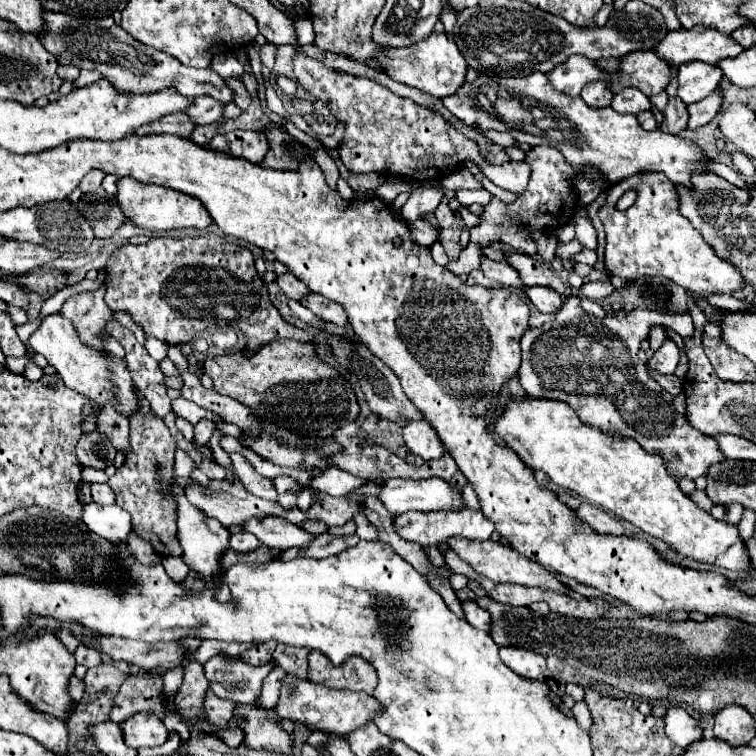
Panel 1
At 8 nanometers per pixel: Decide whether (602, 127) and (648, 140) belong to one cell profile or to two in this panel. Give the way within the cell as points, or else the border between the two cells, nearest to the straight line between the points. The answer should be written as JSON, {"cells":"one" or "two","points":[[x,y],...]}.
{"cells":"one","points":[[625,134]]}

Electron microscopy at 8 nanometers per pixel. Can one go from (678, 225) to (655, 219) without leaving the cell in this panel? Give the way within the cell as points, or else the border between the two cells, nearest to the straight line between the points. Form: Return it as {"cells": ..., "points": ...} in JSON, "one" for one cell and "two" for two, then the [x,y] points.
{"cells":"one","points":[[667,220]]}

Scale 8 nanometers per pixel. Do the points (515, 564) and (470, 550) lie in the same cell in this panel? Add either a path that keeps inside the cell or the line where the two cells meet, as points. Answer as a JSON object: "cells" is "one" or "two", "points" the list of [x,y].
{"cells":"one","points":[[492,555]]}

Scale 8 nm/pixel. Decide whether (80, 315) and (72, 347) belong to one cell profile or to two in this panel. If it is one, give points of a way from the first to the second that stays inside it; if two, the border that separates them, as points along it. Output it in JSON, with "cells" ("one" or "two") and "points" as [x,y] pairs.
{"cells":"two","points":[[60,312],[67,319],[71,320],[81,343],[98,350],[107,351],[108,354],[124,360]]}

